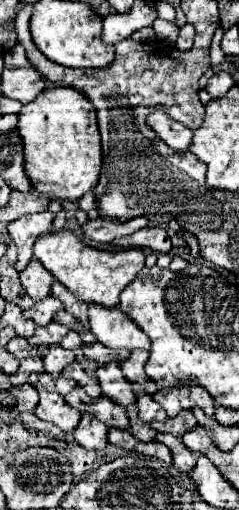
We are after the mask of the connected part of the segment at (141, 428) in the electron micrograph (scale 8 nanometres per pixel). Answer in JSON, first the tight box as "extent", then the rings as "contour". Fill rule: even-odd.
{"extent":[126,404,156,442],"contour":[[[136,404],[128,406],[126,412],[128,412],[128,418],[130,418],[130,430],[132,430],[132,434],[134,434],[138,440],[142,440],[142,442],[150,442],[150,440],[154,440],[156,430],[154,430],[150,424],[140,422],[140,418],[138,418],[138,410],[136,410]]]}

